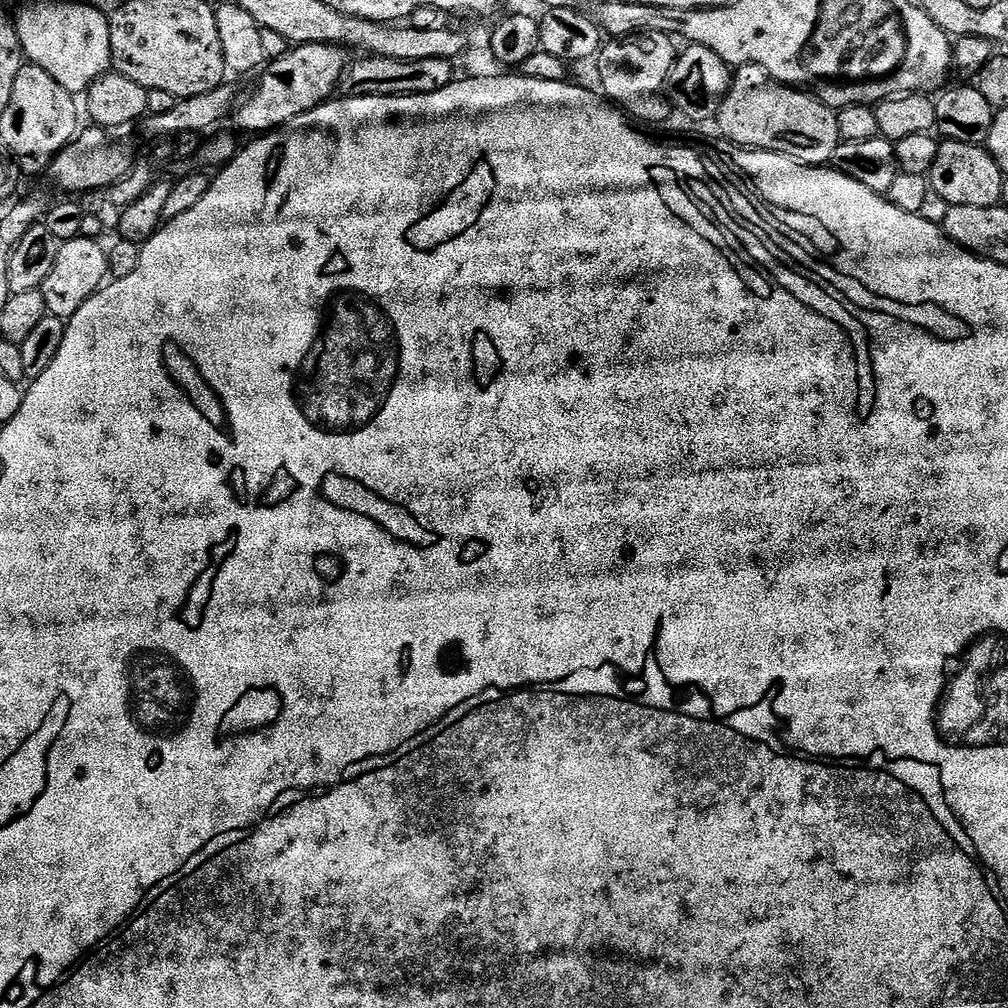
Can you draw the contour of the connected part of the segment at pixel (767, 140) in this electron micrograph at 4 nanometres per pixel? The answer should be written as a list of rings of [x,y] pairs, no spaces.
[[[741,64],[735,69],[732,85],[728,87],[728,93],[718,113],[719,120],[720,132],[724,135],[721,137],[727,143],[762,152],[777,152],[809,166],[827,165],[834,150],[842,142],[838,134],[838,118],[833,109],[807,91],[789,88],[787,84],[779,84],[766,74],[766,70],[762,70],[762,66],[753,64]]]

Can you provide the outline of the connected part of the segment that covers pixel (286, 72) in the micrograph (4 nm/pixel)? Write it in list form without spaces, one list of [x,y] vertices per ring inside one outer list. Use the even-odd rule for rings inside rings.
[[[301,44],[293,47],[282,58],[271,61],[259,73],[260,81],[256,84],[256,89],[237,103],[234,108],[236,124],[244,132],[256,132],[252,134],[267,134],[275,132],[290,123],[294,118],[314,110],[319,104],[325,103],[339,89],[340,80],[350,67],[349,53],[345,49],[335,44]]]

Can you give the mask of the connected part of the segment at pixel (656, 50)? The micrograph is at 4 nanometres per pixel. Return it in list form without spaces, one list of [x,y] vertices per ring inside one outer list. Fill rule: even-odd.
[[[653,33],[644,37],[636,36],[631,40],[612,40],[605,43],[594,60],[605,92],[603,95],[631,117],[636,116],[646,122],[664,121],[672,114],[671,107],[661,92],[667,85],[672,61],[678,55],[674,44],[675,41],[667,33]]]

